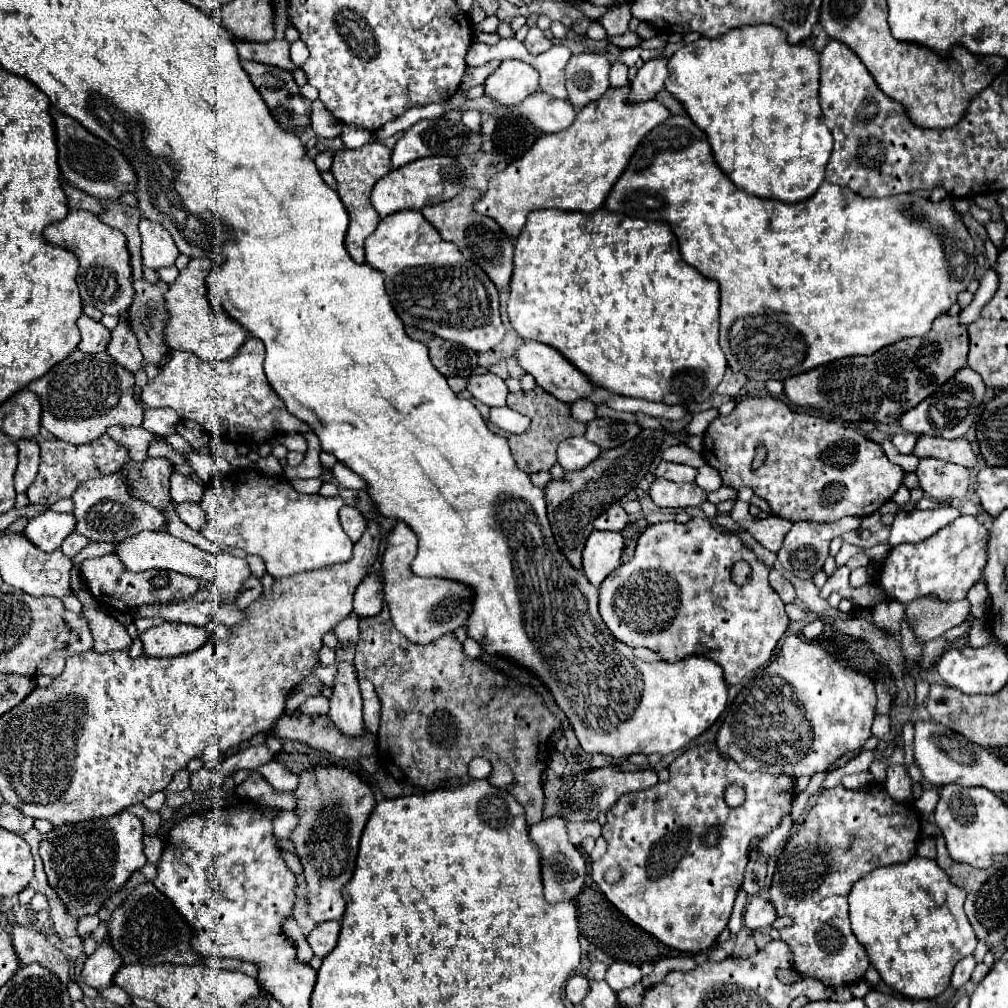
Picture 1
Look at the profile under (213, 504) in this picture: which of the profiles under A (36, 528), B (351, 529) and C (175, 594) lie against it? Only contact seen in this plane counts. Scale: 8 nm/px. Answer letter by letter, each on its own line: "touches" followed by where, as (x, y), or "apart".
A: apart
B: touches (343, 527)
C: apart

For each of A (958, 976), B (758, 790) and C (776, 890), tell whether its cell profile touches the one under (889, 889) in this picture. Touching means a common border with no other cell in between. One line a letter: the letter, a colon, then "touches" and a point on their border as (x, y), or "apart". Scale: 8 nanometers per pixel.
A: touches (955, 965)
B: apart
C: touches (848, 904)

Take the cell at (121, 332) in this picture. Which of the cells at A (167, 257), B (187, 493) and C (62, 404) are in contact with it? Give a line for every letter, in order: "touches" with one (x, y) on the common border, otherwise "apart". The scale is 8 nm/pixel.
A: apart
B: apart
C: touches (119, 364)

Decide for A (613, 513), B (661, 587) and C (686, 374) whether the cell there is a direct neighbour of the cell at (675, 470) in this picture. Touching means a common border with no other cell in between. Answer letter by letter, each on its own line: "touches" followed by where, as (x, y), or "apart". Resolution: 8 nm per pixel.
A: apart
B: apart
C: apart

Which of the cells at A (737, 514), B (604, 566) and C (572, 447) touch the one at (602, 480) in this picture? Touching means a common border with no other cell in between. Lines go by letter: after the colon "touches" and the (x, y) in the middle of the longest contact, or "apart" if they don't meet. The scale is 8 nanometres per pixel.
A: apart
B: touches (583, 549)
C: touches (587, 465)

